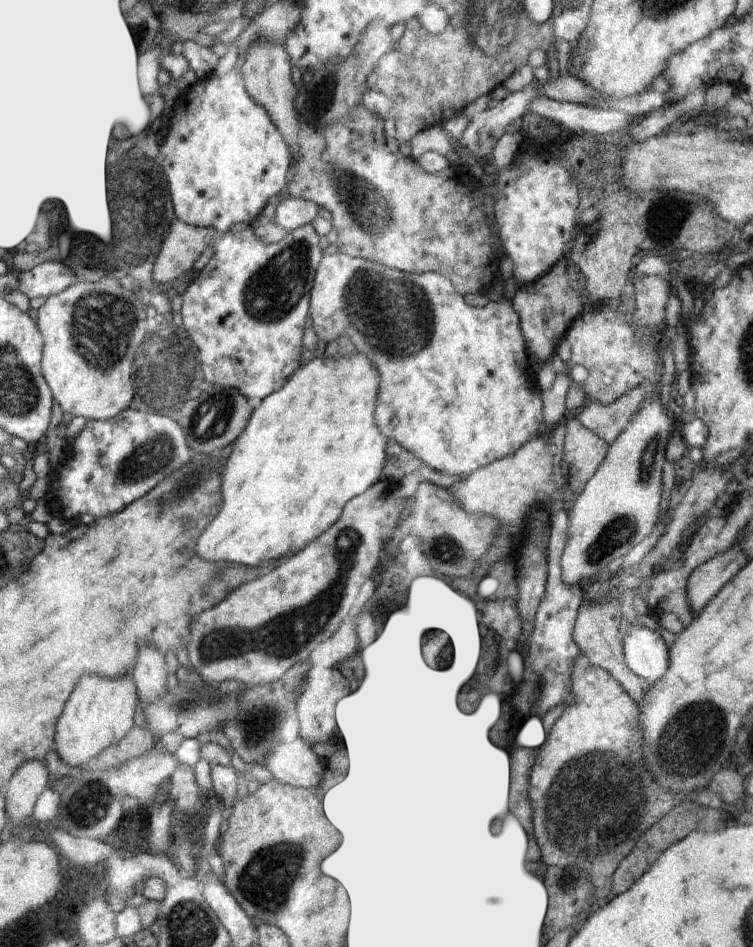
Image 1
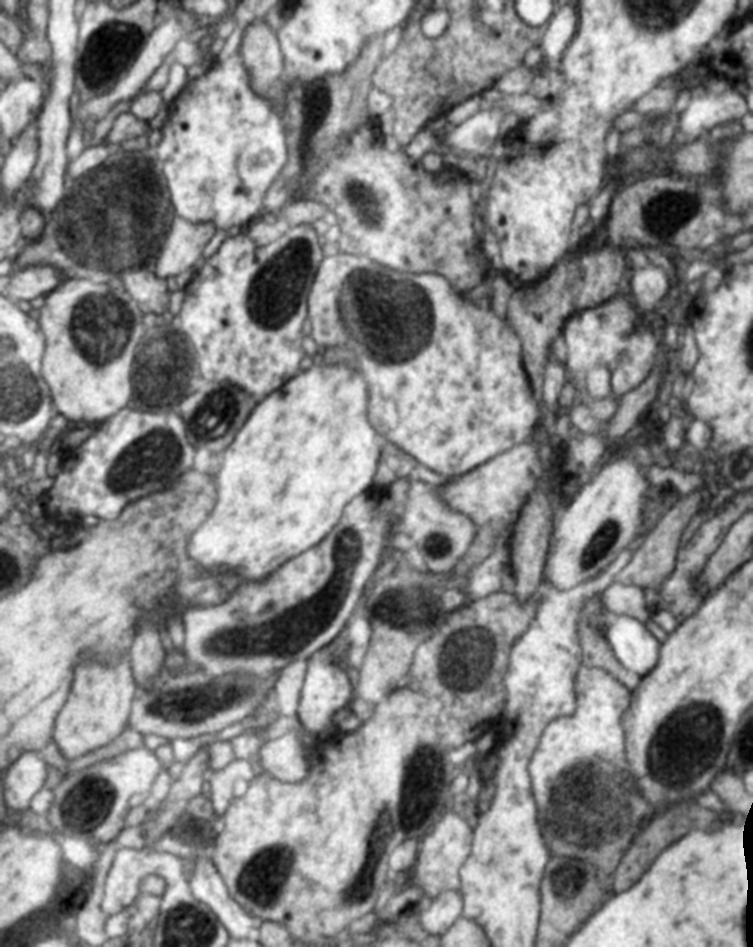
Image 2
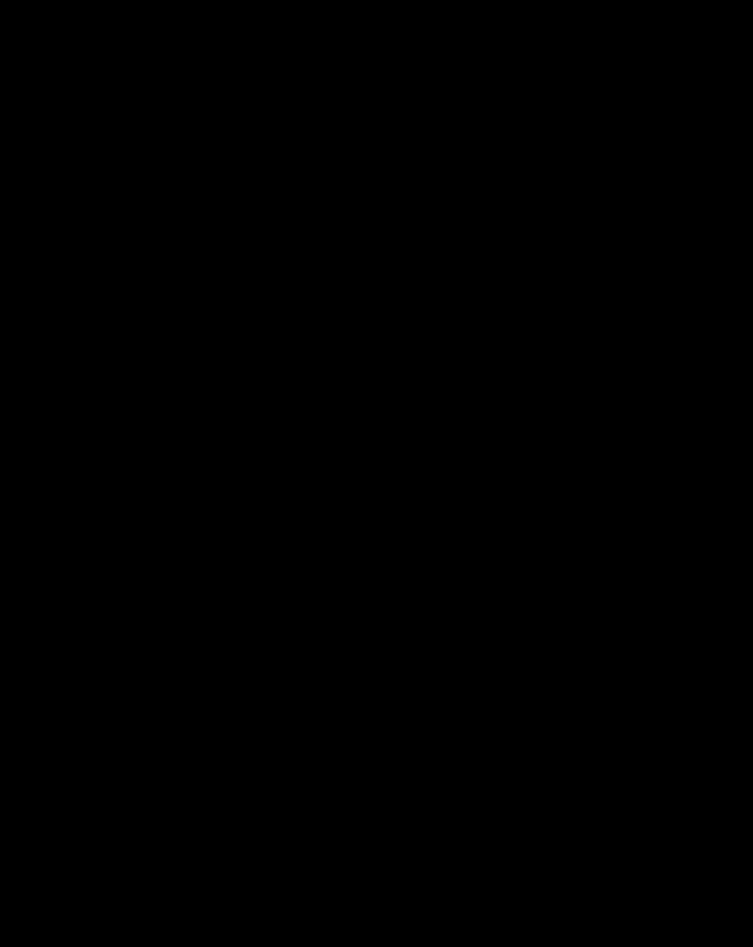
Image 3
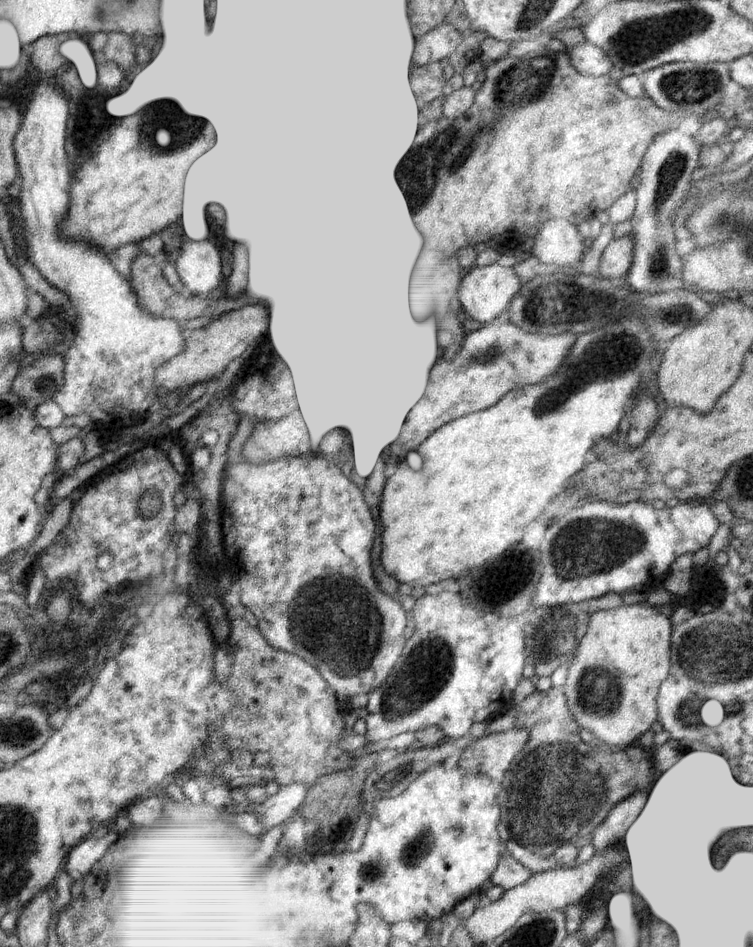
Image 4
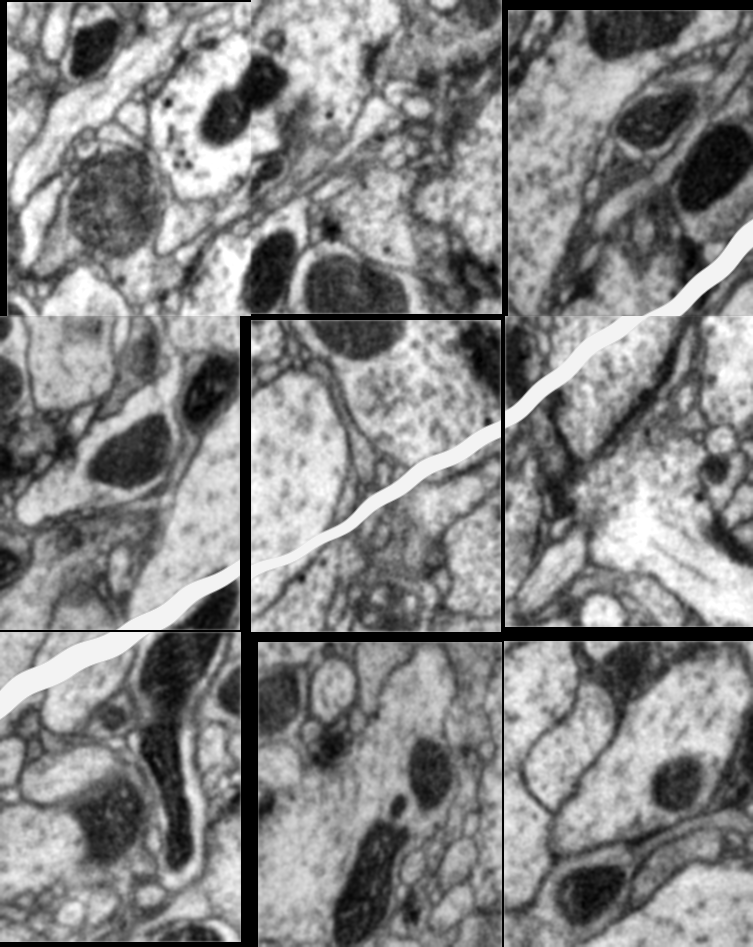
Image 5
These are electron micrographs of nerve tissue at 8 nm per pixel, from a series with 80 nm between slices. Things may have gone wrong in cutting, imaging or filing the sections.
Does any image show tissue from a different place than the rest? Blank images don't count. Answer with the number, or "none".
none

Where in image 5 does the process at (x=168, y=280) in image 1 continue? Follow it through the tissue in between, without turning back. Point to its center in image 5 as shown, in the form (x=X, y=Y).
(x=182, y=223)

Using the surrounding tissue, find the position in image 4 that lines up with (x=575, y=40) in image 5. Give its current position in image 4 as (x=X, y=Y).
(x=63, y=832)

